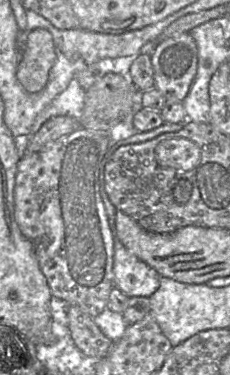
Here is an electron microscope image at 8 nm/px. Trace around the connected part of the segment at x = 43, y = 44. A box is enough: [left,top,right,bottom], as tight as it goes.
[17,29,56,93]

